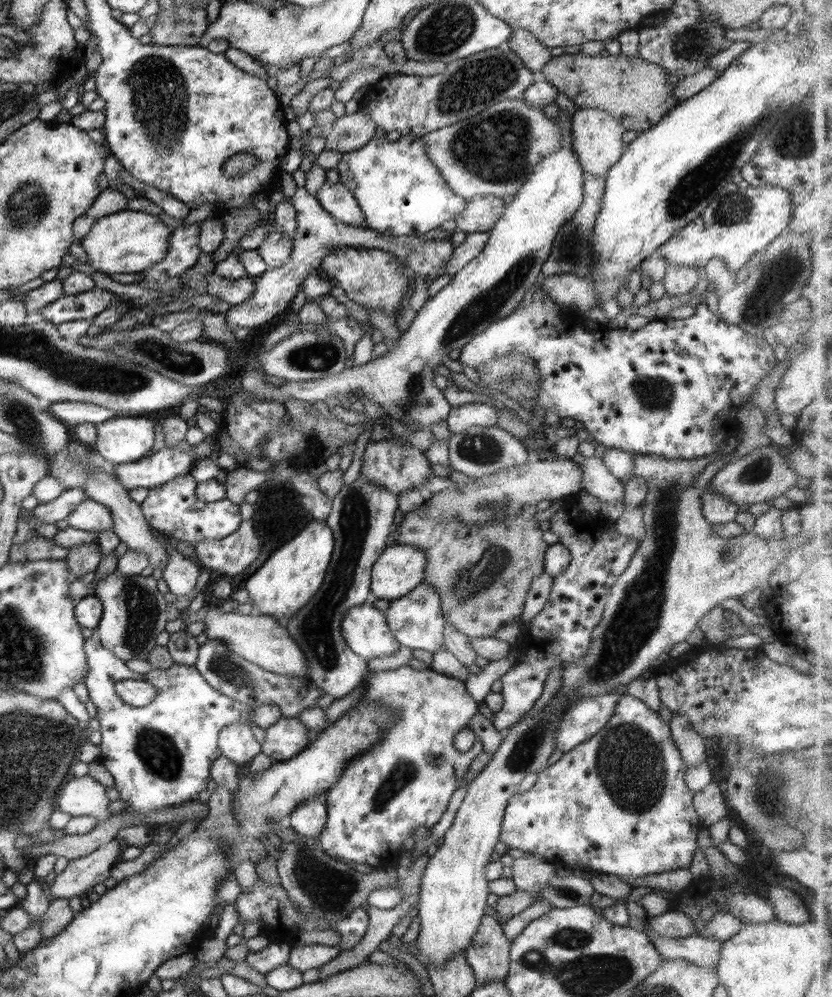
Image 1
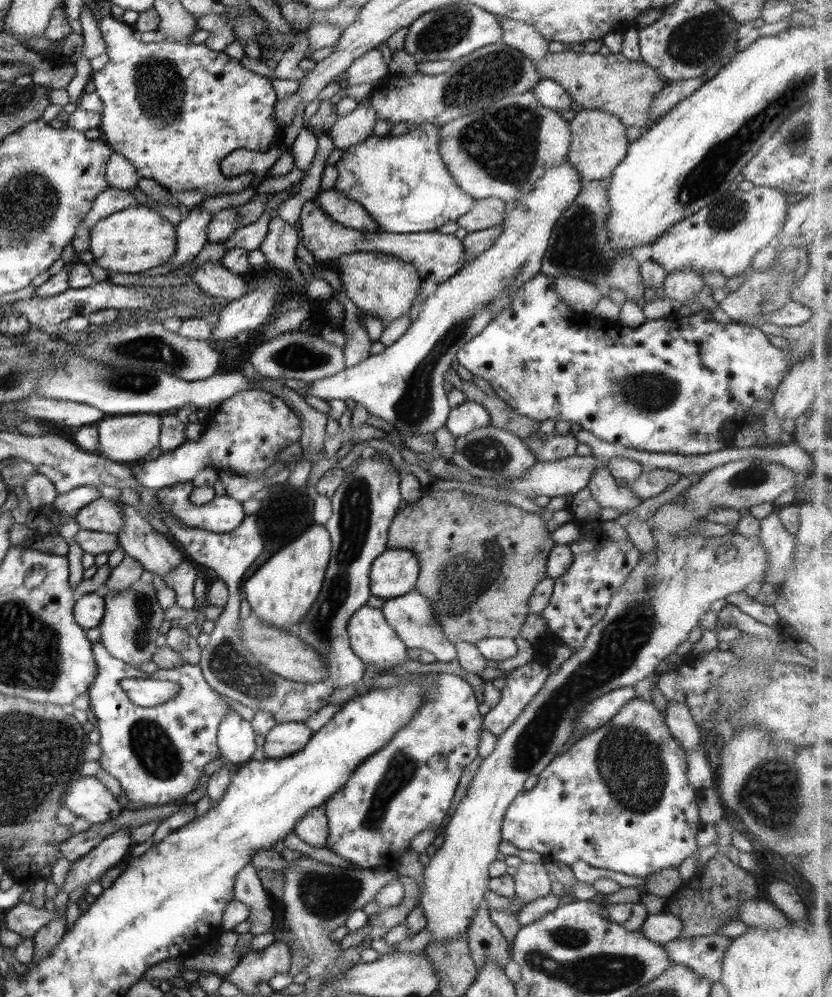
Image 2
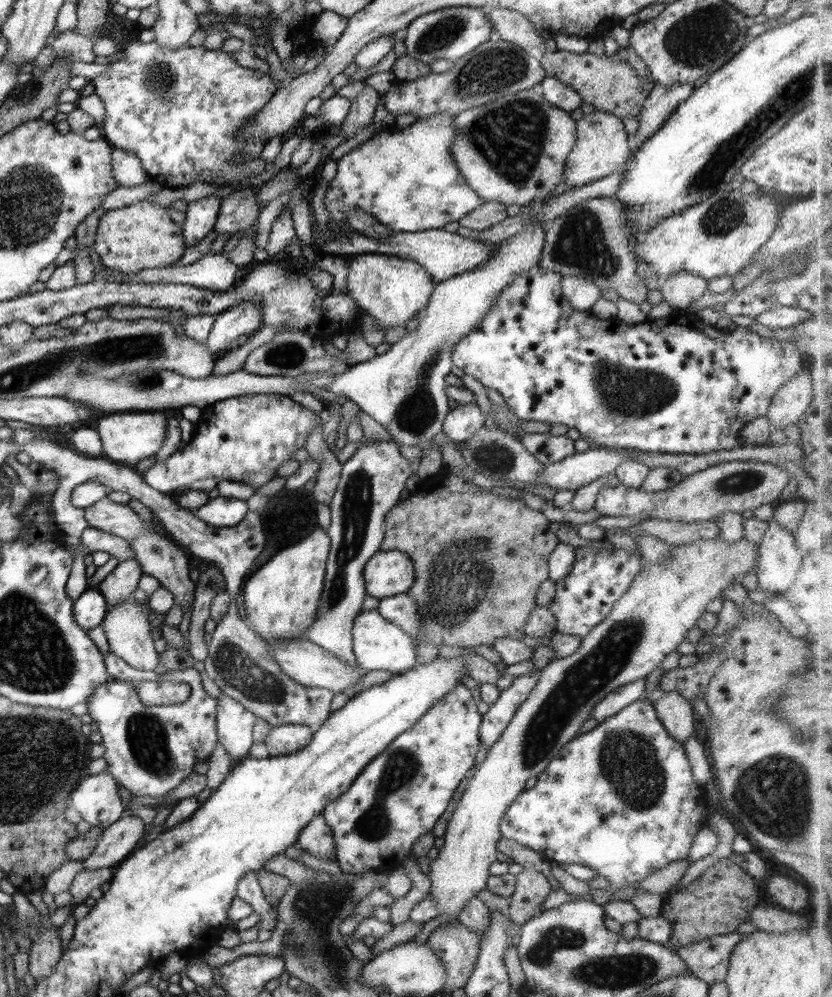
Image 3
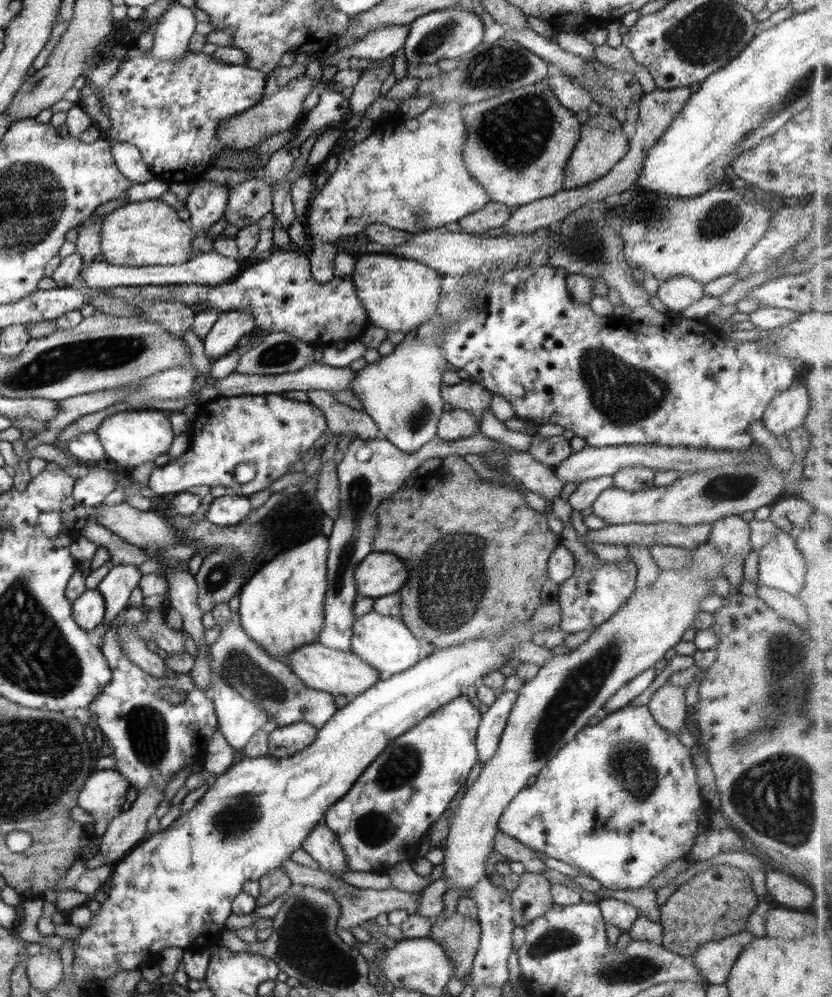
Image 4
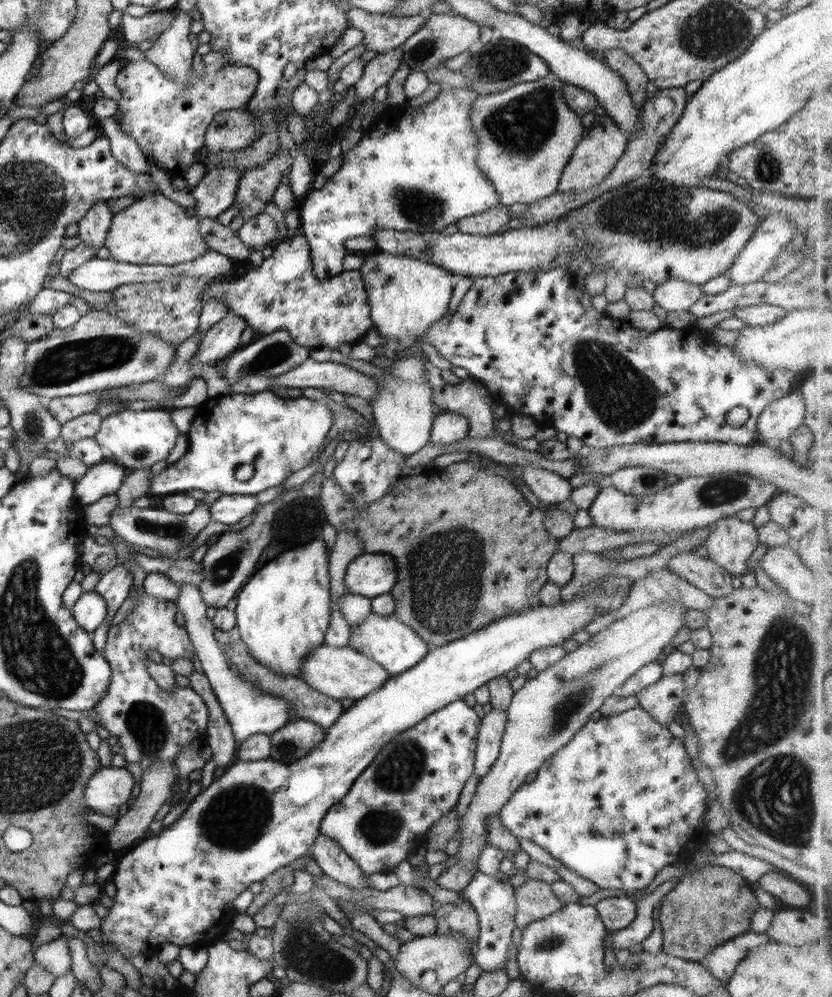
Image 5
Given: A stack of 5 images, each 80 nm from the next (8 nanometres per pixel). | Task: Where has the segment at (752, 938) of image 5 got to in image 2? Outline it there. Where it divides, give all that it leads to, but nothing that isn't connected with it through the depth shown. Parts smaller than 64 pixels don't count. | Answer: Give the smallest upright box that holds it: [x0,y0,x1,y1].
[663,933,733,981]

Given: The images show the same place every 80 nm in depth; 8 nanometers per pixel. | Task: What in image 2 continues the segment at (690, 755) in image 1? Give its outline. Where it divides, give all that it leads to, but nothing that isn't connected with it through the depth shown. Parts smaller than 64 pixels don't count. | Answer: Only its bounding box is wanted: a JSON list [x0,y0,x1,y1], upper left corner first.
[663,701,700,752]

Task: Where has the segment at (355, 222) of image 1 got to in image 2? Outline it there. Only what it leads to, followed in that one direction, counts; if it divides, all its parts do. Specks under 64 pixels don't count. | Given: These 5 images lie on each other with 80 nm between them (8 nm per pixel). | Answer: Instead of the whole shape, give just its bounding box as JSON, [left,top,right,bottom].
[315,190,381,232]

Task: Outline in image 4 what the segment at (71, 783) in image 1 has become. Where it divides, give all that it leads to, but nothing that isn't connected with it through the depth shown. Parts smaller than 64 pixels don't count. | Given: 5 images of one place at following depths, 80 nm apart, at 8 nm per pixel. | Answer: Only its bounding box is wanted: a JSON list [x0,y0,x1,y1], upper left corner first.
[78,769,128,836]

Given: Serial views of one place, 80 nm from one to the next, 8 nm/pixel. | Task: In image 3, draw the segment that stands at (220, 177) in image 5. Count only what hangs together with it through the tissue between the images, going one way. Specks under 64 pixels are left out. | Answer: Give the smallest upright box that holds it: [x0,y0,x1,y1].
[182,195,221,249]

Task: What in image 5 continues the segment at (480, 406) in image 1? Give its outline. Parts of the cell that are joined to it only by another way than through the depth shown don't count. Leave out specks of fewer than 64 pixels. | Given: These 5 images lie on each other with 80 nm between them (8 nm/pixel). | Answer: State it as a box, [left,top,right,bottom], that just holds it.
[430,411,469,444]

